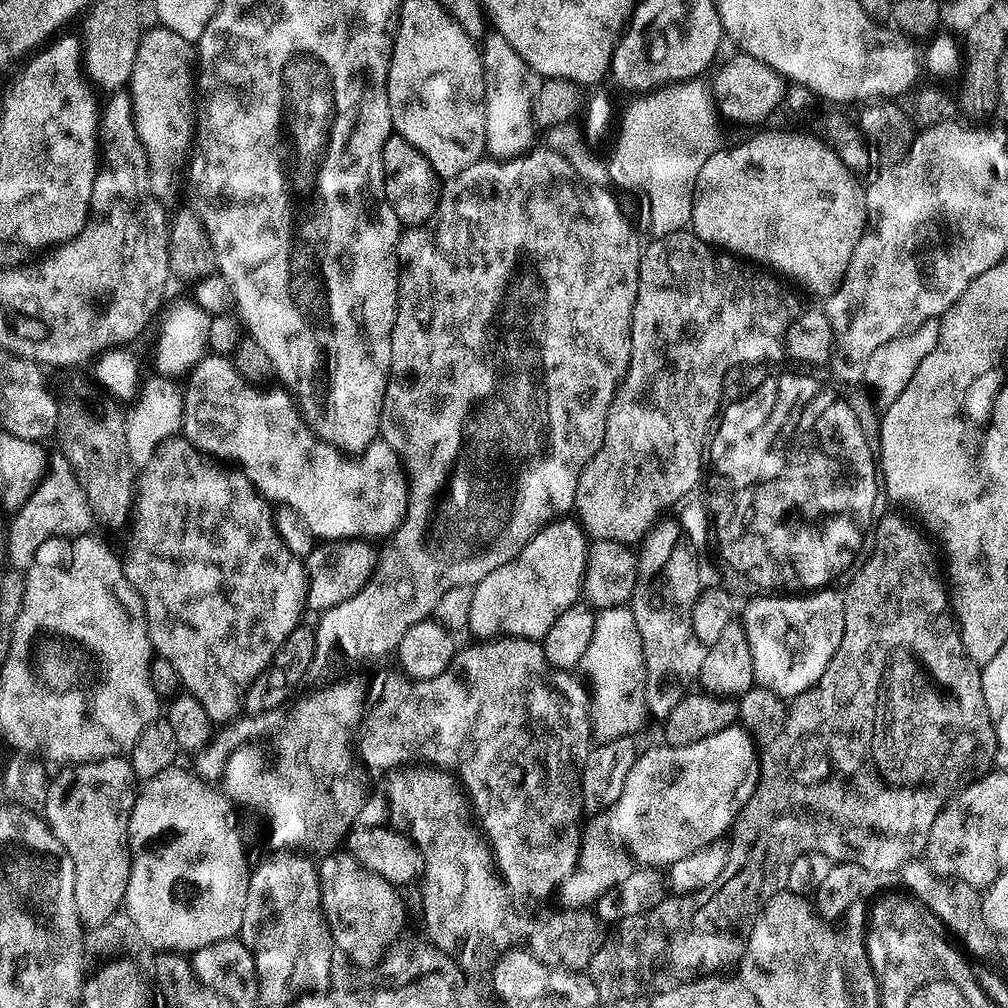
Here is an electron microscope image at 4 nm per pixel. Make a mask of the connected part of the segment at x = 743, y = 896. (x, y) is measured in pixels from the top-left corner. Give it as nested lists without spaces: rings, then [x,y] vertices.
[[[884,516],[880,521],[875,521],[874,539],[871,541],[866,562],[858,571],[851,573],[852,581],[849,582],[848,589],[843,589],[842,592],[846,618],[842,642],[838,642],[838,650],[834,650],[830,666],[822,670],[822,678],[818,678],[816,685],[802,694],[791,697],[782,734],[778,734],[774,742],[763,745],[759,753],[760,779],[756,782],[754,794],[744,801],[744,809],[736,816],[736,821],[730,829],[726,867],[722,869],[722,874],[718,874],[716,881],[710,882],[710,886],[688,896],[665,895],[664,900],[658,902],[658,906],[654,906],[654,910],[646,910],[646,914],[634,914],[634,918],[626,918],[609,931],[612,932],[609,936],[607,933],[603,937],[600,949],[596,951],[586,969],[586,975],[594,982],[601,1001],[613,1002],[633,1000],[635,996],[652,996],[655,992],[665,992],[674,986],[698,980],[701,976],[723,973],[731,964],[732,967],[739,965],[748,945],[750,930],[754,930],[754,922],[759,918],[760,911],[770,902],[770,898],[787,889],[790,865],[794,863],[794,858],[799,858],[801,854],[826,854],[833,862],[857,864],[869,874],[899,873],[903,864],[909,864],[911,860],[923,857],[927,853],[930,826],[934,826],[934,818],[938,818],[944,805],[952,799],[966,778],[973,774],[983,774],[995,765],[998,753],[996,731],[990,718],[990,710],[986,710],[986,694],[982,694],[980,668],[964,655],[960,630],[956,626],[956,618],[952,615],[950,607],[949,589],[941,577],[940,580],[936,577],[936,560],[932,557],[933,545],[929,537],[919,527],[916,528],[911,528],[900,516]]]

